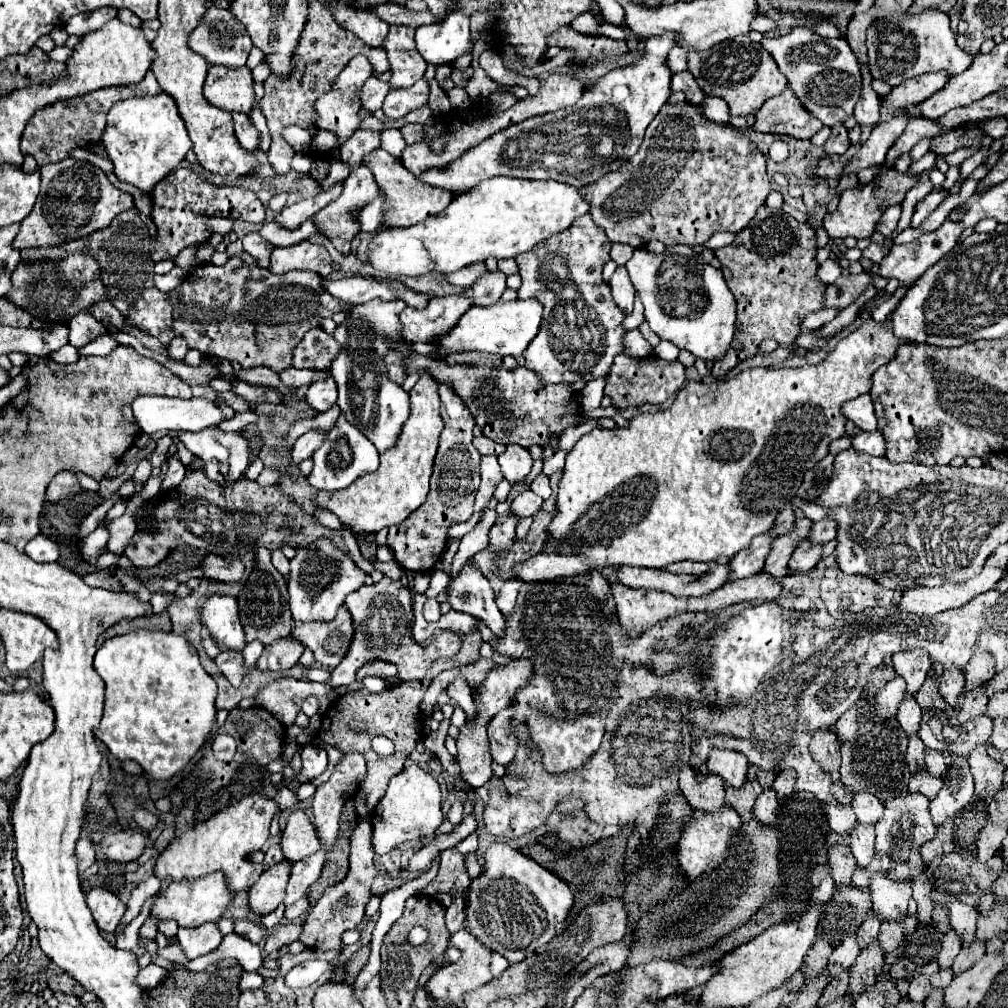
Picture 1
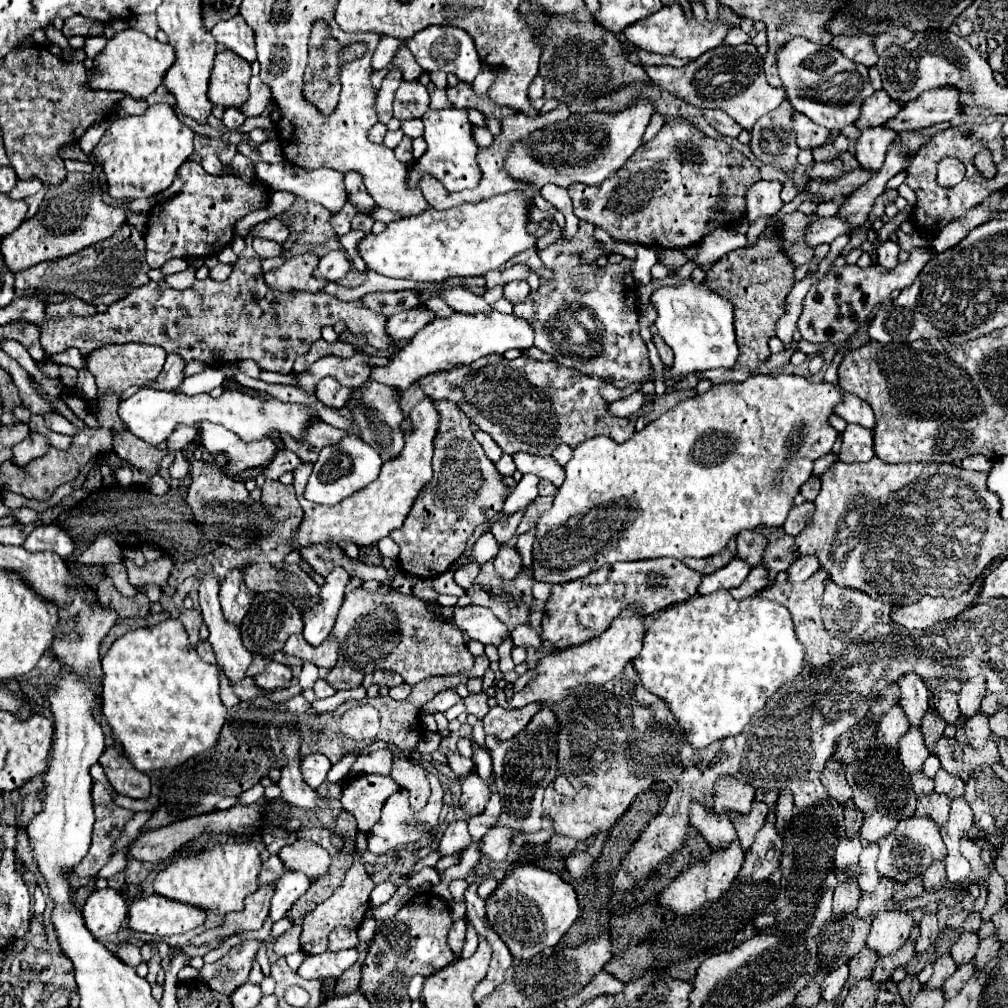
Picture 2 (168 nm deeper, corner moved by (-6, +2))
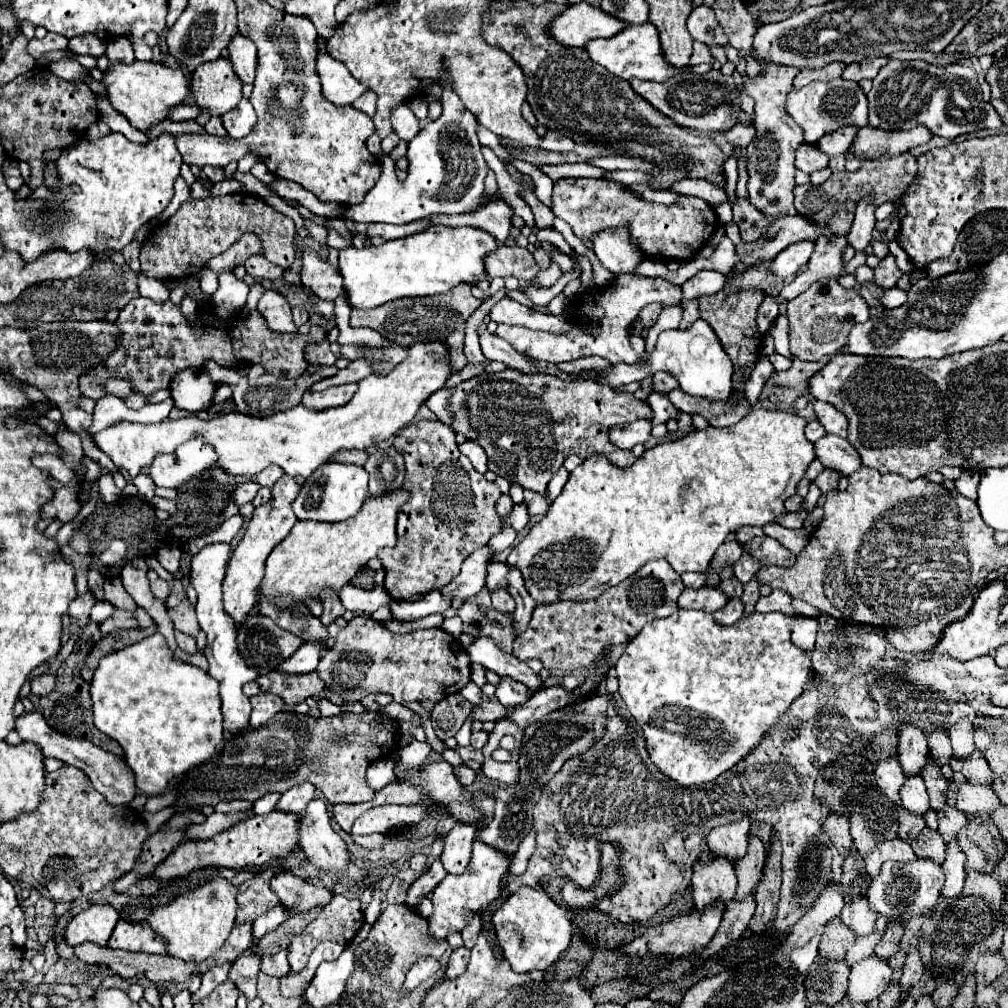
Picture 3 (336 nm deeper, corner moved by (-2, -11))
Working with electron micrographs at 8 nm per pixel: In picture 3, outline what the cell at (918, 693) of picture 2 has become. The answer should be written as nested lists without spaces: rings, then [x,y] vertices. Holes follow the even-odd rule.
[[[904,723],[900,727],[900,747],[898,747],[898,759],[904,775],[920,775],[920,771],[928,763],[928,745],[924,731],[920,727],[914,727],[910,723]]]

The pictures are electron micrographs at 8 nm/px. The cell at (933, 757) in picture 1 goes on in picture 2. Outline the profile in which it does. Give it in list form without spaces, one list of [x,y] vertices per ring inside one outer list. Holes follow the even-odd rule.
[[[938,770],[934,776],[934,782],[936,782],[936,790],[948,794],[950,798],[964,792],[964,782],[954,774],[950,776],[950,772],[946,772],[946,770]]]

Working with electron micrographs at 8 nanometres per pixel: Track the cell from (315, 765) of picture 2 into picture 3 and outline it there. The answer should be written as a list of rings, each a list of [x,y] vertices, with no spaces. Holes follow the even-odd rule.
[[[310,783],[292,787],[290,791],[282,793],[282,797],[276,803],[276,809],[284,811],[284,813],[302,813],[306,809],[308,801],[314,797],[314,793],[316,793],[316,787]]]

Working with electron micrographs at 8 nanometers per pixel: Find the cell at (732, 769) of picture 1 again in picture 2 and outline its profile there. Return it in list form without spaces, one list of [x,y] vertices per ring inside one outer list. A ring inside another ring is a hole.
[[[720,776],[714,786],[714,810],[716,812],[748,812],[754,800],[754,788],[734,776]]]

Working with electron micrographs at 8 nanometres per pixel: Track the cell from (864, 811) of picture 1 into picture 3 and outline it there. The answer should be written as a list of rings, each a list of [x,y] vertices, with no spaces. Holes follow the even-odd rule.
[[[892,839],[892,841],[884,841],[884,843],[876,845],[876,849],[866,857],[866,871],[874,879],[874,877],[880,875],[880,867],[882,867],[884,861],[910,863],[914,859],[916,859],[916,855],[906,841]]]

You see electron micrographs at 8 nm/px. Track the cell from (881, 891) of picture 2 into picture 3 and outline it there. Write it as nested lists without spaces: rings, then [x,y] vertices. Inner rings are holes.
[[[874,931],[872,935],[868,935],[868,937],[856,939],[854,945],[850,947],[850,951],[848,951],[846,957],[844,957],[844,961],[848,963],[848,967],[852,967],[854,963],[858,963],[858,961],[870,957],[870,953],[874,953],[874,947],[876,947],[878,941],[880,941],[880,935],[878,935],[876,931]]]

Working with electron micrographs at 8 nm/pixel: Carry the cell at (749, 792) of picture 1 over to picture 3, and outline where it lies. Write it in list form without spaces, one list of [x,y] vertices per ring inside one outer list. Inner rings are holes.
[[[754,837],[748,843],[748,853],[744,857],[744,861],[740,861],[740,865],[734,865],[736,869],[736,877],[738,877],[738,891],[736,891],[736,901],[746,899],[748,895],[754,893],[756,885],[762,879],[762,869],[764,869],[764,847],[762,843]]]

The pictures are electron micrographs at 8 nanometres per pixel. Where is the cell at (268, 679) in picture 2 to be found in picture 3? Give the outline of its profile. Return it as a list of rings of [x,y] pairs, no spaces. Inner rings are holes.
[[[264,693],[256,695],[256,697],[250,697],[250,703],[252,703],[252,717],[250,717],[250,725],[254,729],[266,725],[276,713],[282,711],[284,703],[278,699],[278,697],[272,697],[268,693],[268,697],[264,697]]]

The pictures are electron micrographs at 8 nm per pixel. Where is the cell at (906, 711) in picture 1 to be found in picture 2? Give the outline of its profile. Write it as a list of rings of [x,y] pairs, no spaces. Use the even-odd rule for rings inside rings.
[[[910,726],[908,732],[900,738],[900,758],[902,764],[908,768],[908,772],[918,772],[924,764],[924,760],[930,756],[930,750],[924,742],[922,730],[916,726]]]

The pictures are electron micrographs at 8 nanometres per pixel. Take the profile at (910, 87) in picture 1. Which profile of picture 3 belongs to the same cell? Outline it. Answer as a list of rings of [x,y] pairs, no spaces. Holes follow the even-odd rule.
[[[852,127],[838,129],[838,131],[832,131],[824,137],[820,137],[814,145],[828,157],[836,157],[836,155],[844,155],[848,151],[848,145],[852,145],[852,137],[856,137],[856,129],[852,129]]]

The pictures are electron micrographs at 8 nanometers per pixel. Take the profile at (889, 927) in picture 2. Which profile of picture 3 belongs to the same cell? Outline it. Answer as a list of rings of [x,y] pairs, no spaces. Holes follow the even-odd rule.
[[[872,955],[852,967],[848,977],[846,997],[850,999],[852,1005],[858,1005],[858,1003],[866,1005],[872,999],[882,995],[882,991],[890,983],[890,977],[892,977],[892,969],[888,961],[882,961]]]

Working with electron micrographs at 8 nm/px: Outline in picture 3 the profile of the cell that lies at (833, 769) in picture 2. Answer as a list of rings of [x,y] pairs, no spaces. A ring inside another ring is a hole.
[[[830,813],[822,825],[822,831],[828,835],[830,843],[840,851],[840,855],[848,855],[848,851],[852,849],[852,837],[850,837],[850,823],[846,817],[842,815],[834,815]]]

